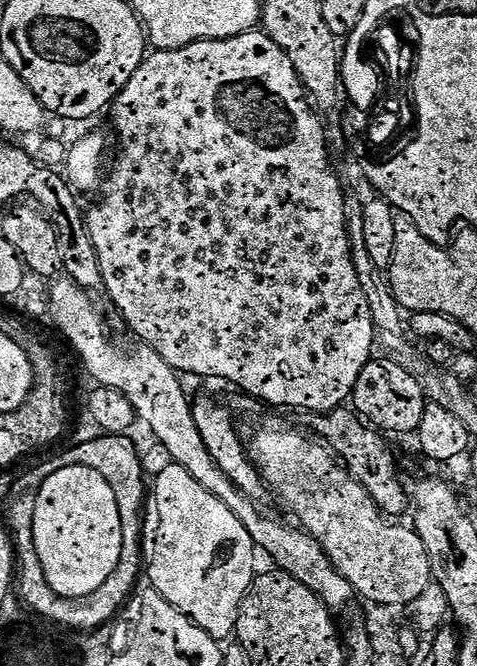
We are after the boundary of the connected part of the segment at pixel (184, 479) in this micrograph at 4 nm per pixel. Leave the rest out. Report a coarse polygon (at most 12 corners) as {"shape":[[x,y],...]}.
{"shape":[[168,462],[146,580],[224,642],[258,575],[246,526]]}

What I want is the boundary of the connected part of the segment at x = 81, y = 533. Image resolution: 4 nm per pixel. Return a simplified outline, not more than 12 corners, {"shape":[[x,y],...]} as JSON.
{"shape":[[68,462],[35,495],[33,540],[64,599],[122,558],[110,482]]}

